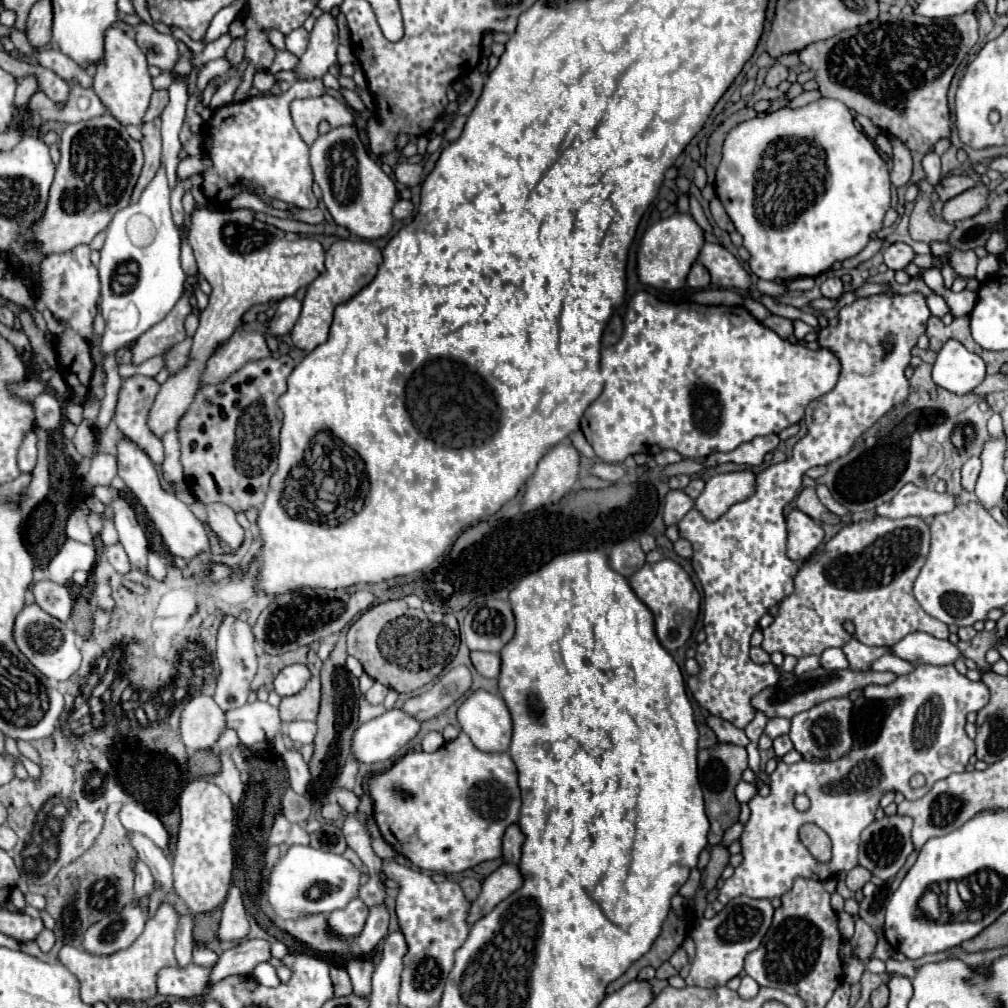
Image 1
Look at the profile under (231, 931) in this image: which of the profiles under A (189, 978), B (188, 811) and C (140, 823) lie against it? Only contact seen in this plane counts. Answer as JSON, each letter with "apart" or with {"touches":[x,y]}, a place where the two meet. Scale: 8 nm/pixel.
{"A":"apart","B":{"touches":[225,896]},"C":"apart"}

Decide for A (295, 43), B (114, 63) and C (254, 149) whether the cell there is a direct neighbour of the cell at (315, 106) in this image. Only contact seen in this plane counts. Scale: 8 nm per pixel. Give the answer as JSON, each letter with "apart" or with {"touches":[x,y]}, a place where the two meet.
{"A":"apart","B":"apart","C":{"touches":[293,120]}}

